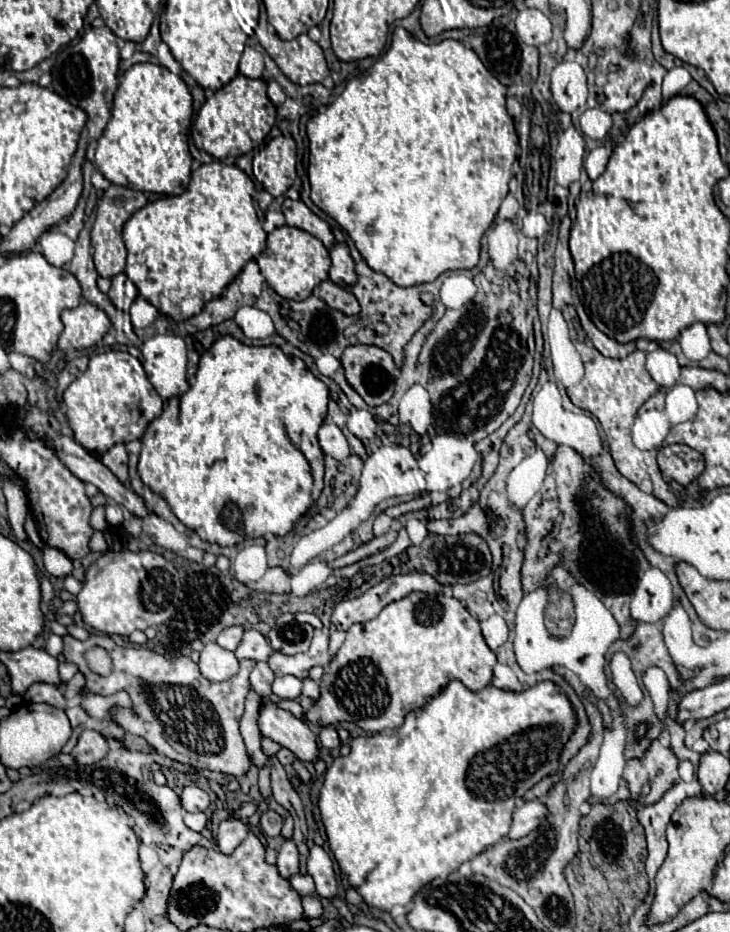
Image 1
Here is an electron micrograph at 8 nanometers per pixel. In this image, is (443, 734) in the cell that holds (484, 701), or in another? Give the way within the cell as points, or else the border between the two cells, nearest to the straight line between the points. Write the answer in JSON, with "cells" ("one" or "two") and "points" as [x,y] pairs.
{"cells":"one","points":[[470,727]]}

